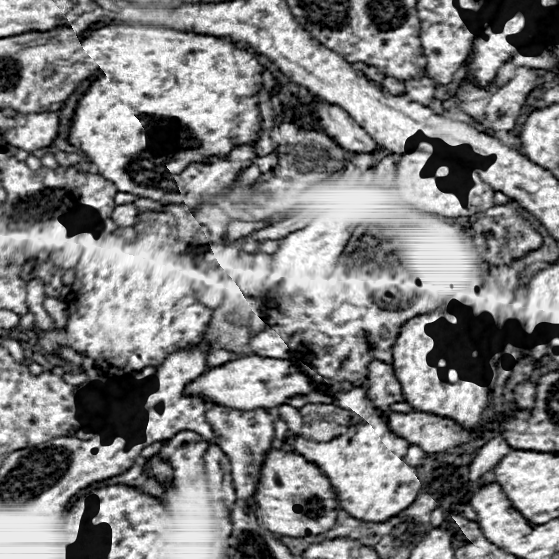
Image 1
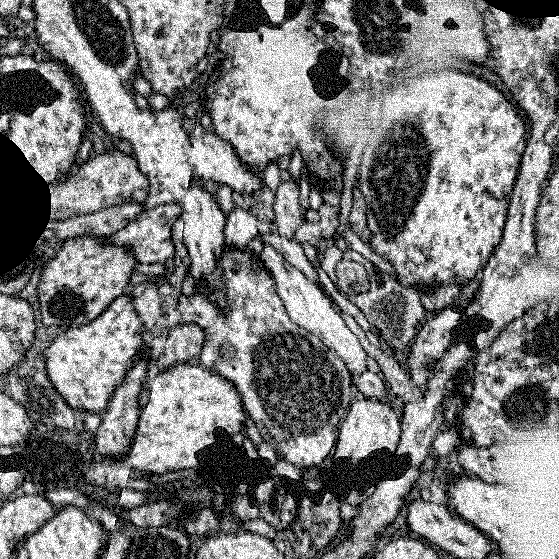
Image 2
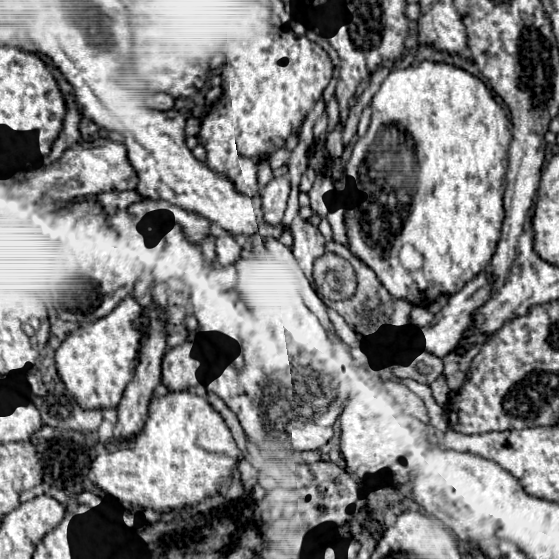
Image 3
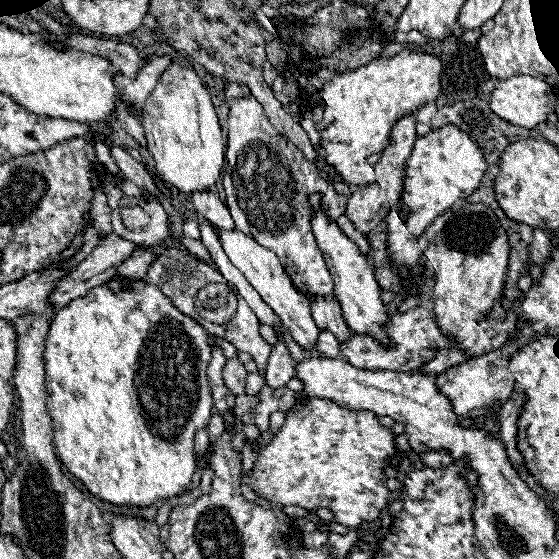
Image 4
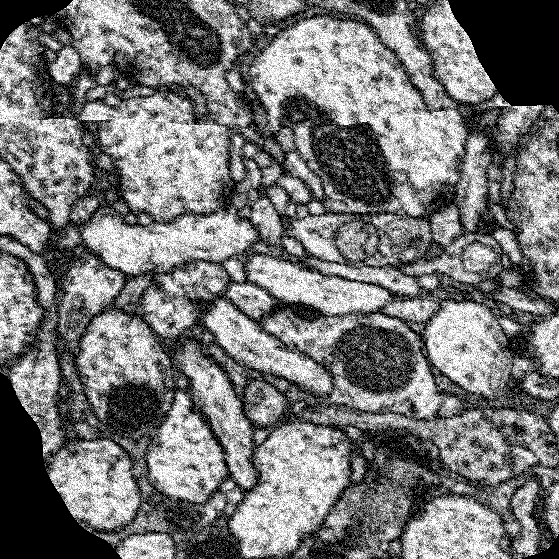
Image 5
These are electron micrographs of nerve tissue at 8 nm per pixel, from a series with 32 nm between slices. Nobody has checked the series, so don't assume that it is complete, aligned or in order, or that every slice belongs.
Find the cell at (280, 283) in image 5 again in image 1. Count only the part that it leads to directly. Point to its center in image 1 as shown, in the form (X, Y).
(311, 250)

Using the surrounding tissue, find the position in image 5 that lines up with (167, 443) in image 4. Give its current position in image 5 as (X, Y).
(284, 95)

